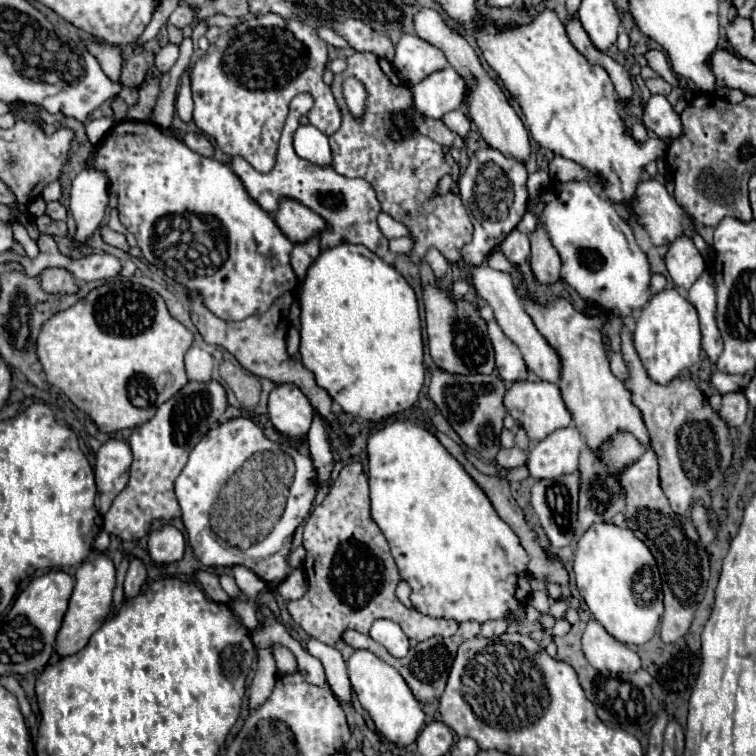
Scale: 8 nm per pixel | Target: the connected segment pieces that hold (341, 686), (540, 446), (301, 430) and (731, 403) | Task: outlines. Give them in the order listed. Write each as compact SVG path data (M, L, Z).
M310 638L306 646L308 646L308 652L322 662L322 666L326 670L326 680L328 680L334 696L344 704L352 704L352 686L350 686L350 680L346 674L346 662L344 662L342 654L338 652L338 648L328 646L314 638Z
M576 426L560 428L532 446L528 454L530 476L536 480L558 478L572 474L578 468L578 454L582 450L584 438Z
M278 384L268 398L268 414L274 428L290 438L308 434L314 408L296 384Z
M724 394L724 420L728 424L728 428L738 428L740 424L744 424L746 412L748 412L748 402L744 398L744 394Z

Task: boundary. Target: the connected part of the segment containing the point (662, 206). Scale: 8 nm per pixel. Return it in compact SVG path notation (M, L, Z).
M654 178L638 182L634 196L630 200L622 202L620 208L624 212L628 212L636 220L636 226L640 226L650 236L654 246L670 244L680 234L692 234L688 218L686 218L686 212L676 204L676 200L666 192L666 188L660 182L656 182Z

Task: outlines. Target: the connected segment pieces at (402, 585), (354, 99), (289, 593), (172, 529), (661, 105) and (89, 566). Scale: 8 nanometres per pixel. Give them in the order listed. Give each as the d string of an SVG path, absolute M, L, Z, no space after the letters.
M402 581L398 584L395 594L405 606L410 609L414 609L410 600L411 588L406 582Z
M350 77L344 82L344 98L346 98L346 104L354 116L362 116L366 96L363 84L356 78Z
M294 570L280 586L278 592L286 598L286 600L298 600L304 596L306 592L306 578L302 574L302 570Z
M164 524L162 528L150 532L148 552L158 564L178 562L186 552L186 538L174 524Z
M652 94L650 100L644 106L642 122L648 130L652 130L656 136L672 140L680 136L682 124L670 102L662 94Z
M100 554L94 560L86 560L78 572L76 572L76 586L68 604L68 610L64 614L64 622L62 628L56 636L54 642L54 652L60 658L72 656L76 652L80 652L92 638L92 634L104 624L104 620L108 618L110 610L112 610L112 590L114 590L116 578L114 578L114 564L108 556Z

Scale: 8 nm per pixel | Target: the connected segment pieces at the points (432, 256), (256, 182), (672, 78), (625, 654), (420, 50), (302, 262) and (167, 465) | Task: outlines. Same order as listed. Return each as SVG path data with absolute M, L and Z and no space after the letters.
M430 248L430 250L424 254L424 260L430 264L430 268L434 270L436 278L442 278L442 276L446 274L448 262L446 262L446 258L444 258L436 248Z
M300 94L300 96L296 96L292 100L290 114L288 114L286 126L282 130L280 146L278 146L276 166L274 166L272 172L268 172L268 174L256 172L240 156L234 156L232 158L232 170L244 182L248 194L266 212L276 214L278 212L278 206L280 206L280 200L282 198L290 198L290 200L298 200L306 208L310 208L316 214L320 214L330 224L330 230L322 234L322 242L320 242L322 244L322 250L328 250L328 248L334 248L338 244L350 242L350 244L362 244L368 250L372 250L376 256L384 258L384 254L388 252L388 240L378 230L378 214L382 212L382 208L380 208L380 202L376 198L374 188L366 180L362 180L362 178L346 178L346 176L340 176L338 172L334 172L332 166L318 166L314 162L308 162L304 158L298 158L298 154L294 152L292 140L294 140L294 132L298 128L298 120L300 120L302 114L308 112L310 106L312 106L312 96L304 98L304 94Z
M650 50L650 52L646 54L646 60L648 60L648 66L650 66L652 70L656 70L668 84L672 84L672 86L680 86L678 76L672 72L672 68L668 66L668 60L666 60L666 56L664 56L662 52L658 52L658 50Z
M590 620L584 636L582 650L588 662L602 674L622 676L640 670L640 656L626 644L612 638L598 622Z
M404 34L396 44L392 66L406 84L416 84L432 72L446 68L448 60L442 50L434 48L416 34Z
M314 236L312 240L308 240L306 244L296 244L292 254L290 254L290 264L298 276L298 280L302 282L306 278L308 268L316 262L316 258L320 256L320 248L318 248L318 236Z
M188 382L174 398L158 406L152 420L134 428L130 436L130 448L134 462L130 466L130 482L116 496L110 510L104 514L104 530L116 534L126 542L136 542L150 530L152 520L178 518L180 506L174 494L174 482L182 472L192 448L214 426L226 410L226 392L222 384L210 382Z

